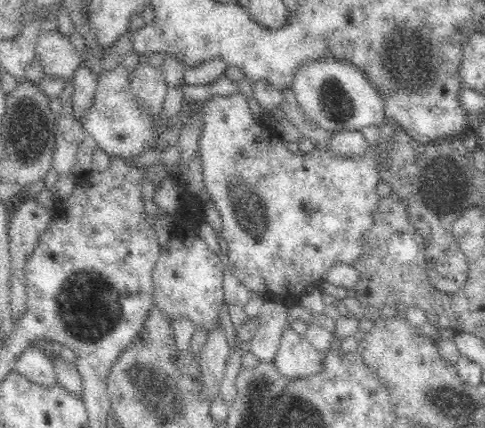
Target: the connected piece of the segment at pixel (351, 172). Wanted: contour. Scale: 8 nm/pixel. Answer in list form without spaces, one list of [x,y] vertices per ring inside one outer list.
[[[239,92],[230,96],[215,95],[211,99],[208,99],[205,108],[199,110],[198,114],[194,114],[191,111],[189,111],[189,113],[192,114],[192,116],[200,115],[204,123],[198,142],[198,153],[203,163],[204,188],[206,189],[206,194],[209,194],[209,197],[211,197],[215,208],[221,213],[221,220],[223,221],[222,238],[227,243],[227,257],[229,257],[229,262],[233,263],[232,274],[235,275],[235,278],[237,278],[239,282],[245,284],[252,293],[256,292],[267,300],[271,298],[282,300],[291,298],[291,296],[300,296],[304,291],[315,286],[315,284],[323,278],[325,272],[333,268],[333,266],[338,266],[339,264],[354,265],[357,264],[357,262],[361,262],[361,260],[367,260],[367,258],[373,256],[373,249],[369,249],[367,238],[369,238],[369,232],[371,232],[373,226],[375,226],[377,212],[380,211],[382,198],[380,198],[377,193],[377,188],[381,182],[385,182],[383,172],[389,170],[388,158],[392,151],[394,138],[402,132],[400,126],[398,126],[394,120],[385,120],[379,130],[378,143],[368,145],[367,151],[362,157],[345,160],[331,156],[327,148],[314,148],[311,154],[307,156],[303,155],[303,153],[293,155],[287,149],[286,143],[284,143],[277,134],[273,121],[266,124],[266,122],[263,122],[262,117],[254,117],[251,115],[248,100]]]

